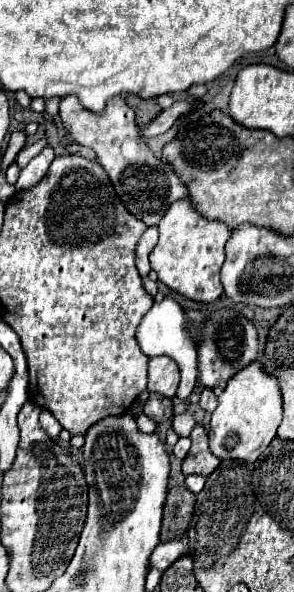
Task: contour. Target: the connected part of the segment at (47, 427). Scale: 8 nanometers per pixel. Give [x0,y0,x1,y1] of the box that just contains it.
[39,409,61,439]

